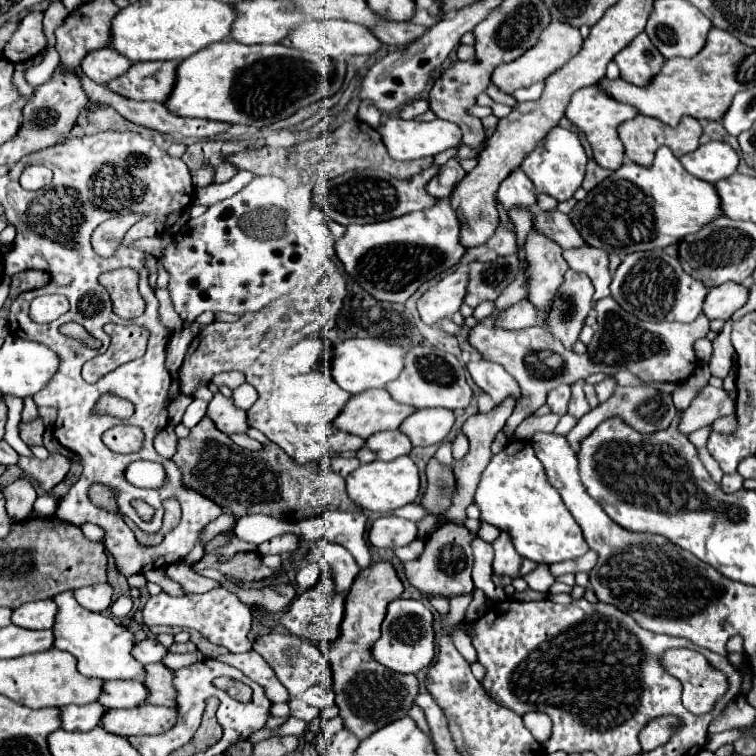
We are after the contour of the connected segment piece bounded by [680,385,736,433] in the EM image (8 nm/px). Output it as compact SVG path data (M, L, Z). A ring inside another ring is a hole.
M706 385L702 393L692 401L692 405L686 409L686 415L682 415L680 431L692 433L700 427L706 427L714 423L716 419L724 415L732 415L736 411L736 403L724 389L716 389L712 385Z

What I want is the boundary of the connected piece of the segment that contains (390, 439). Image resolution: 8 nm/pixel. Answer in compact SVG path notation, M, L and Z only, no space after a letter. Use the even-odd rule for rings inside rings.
M402 431L374 433L372 437L366 439L366 447L370 447L380 461L392 461L412 451L412 443Z

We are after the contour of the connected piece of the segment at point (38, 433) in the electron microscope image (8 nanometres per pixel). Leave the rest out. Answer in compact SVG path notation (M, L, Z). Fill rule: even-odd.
M34 419L34 421L20 421L18 429L20 429L20 439L22 439L26 445L42 445L44 425L42 425L40 419Z

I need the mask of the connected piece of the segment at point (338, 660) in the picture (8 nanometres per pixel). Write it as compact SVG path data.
M386 561L374 563L372 567L360 571L346 597L340 637L336 637L334 643L328 643L328 659L334 671L336 705L340 709L344 729L348 729L360 741L384 725L402 719L418 695L418 679L414 675L404 677L400 673L392 673L384 665L376 663L370 653L372 645L380 639L380 623L386 615L388 603L398 599L402 591L404 587L394 567Z

